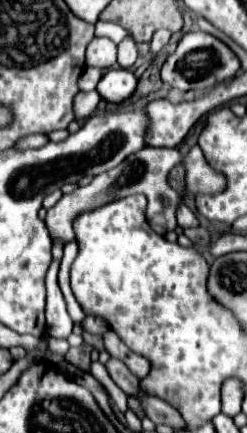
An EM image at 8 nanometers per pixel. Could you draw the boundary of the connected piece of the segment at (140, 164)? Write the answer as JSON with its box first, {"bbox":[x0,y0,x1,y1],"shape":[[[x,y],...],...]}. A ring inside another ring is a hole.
{"bbox":[47,147,181,243],"shape":[[[145,147],[133,155],[129,155],[121,165],[97,175],[91,179],[89,185],[85,187],[77,187],[73,193],[67,193],[59,199],[59,203],[55,207],[51,207],[47,211],[47,229],[51,233],[53,239],[61,239],[63,243],[71,241],[69,235],[75,235],[73,233],[73,219],[75,215],[79,215],[81,211],[91,211],[99,205],[105,205],[113,199],[123,199],[127,195],[133,195],[133,193],[141,193],[147,197],[147,223],[149,227],[159,233],[159,235],[165,235],[167,231],[173,231],[177,227],[177,221],[175,221],[175,207],[177,207],[177,201],[181,199],[169,185],[169,171],[171,167],[175,167],[179,163],[179,151],[177,149],[169,149],[169,147]]]}

